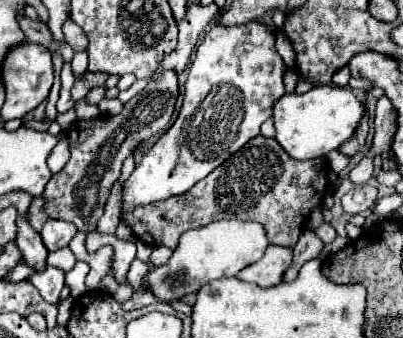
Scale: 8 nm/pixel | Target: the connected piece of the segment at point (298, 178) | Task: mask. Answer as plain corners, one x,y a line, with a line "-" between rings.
257,136
249,140
239,152
235,152
225,164
221,164
217,170
213,170
207,178
197,182
189,192
171,196
161,202
147,204
147,208
137,208
135,212
123,216
127,226
135,232
135,236
141,242
147,242
151,246
169,246
171,250
177,248
179,236
191,228
207,226
213,220
225,220
225,218
237,218
237,220
253,220
263,224
267,230
267,238
271,244
293,248
305,230
305,222
309,220
313,208
323,204
323,198
329,190
329,166
319,166
317,160
307,160
307,164
299,164
299,160
291,160
283,148
273,138

